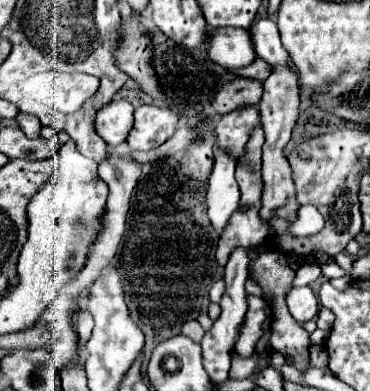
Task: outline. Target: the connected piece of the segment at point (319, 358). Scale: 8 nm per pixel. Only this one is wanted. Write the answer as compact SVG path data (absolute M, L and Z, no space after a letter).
M312 344L310 346L310 360L308 360L308 366L312 368L328 368L328 358L326 358L326 348L320 346L320 344Z

